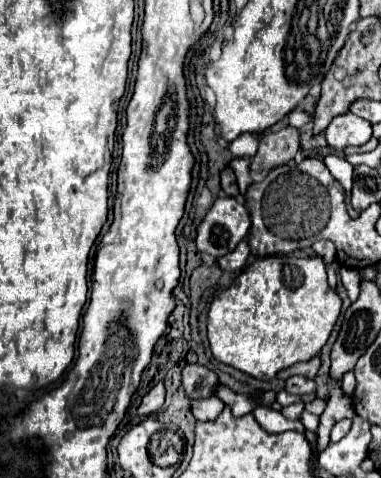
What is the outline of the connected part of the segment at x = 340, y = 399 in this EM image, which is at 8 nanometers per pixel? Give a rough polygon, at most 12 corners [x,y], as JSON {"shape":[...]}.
{"shape":[[328,380],[328,404],[320,414],[318,450],[330,444],[332,426],[354,416],[340,382]]}

